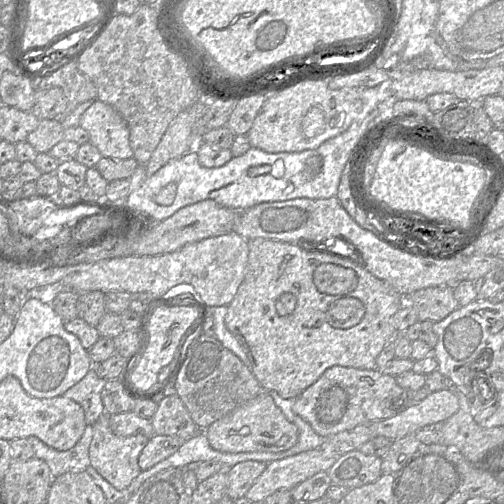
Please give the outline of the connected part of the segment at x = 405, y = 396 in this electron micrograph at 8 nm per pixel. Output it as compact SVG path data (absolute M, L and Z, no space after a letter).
M333 366L295 399L293 411L307 421L317 434L331 437L358 425L390 418L417 404L413 403L413 392L416 391L402 388L396 376L379 369Z

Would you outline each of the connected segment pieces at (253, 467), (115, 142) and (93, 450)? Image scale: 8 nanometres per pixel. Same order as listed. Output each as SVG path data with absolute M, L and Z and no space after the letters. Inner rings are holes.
M247 460L228 468L226 496L233 501L245 497L249 489L264 472L267 464L261 461Z
M94 100L83 113L79 126L88 132L89 143L95 146L103 157L133 158L128 125L111 105Z
M104 414L93 425L93 436L89 447L90 465L96 472L118 491L125 491L132 481L140 474L138 457L148 443L144 435L118 436L108 425L108 415Z

